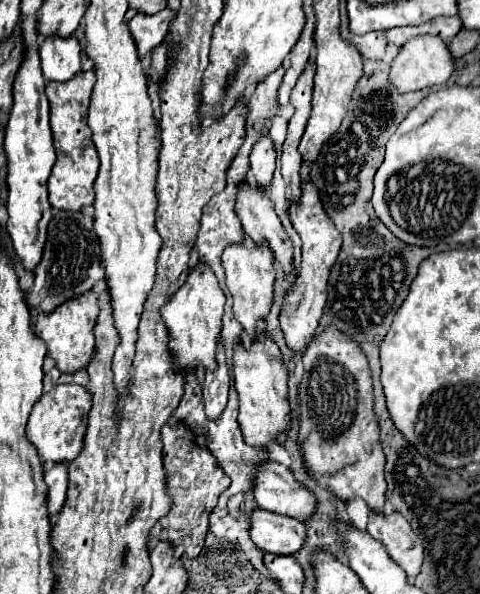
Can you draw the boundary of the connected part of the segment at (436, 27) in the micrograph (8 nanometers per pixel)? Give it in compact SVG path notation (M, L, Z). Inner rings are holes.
M450 16L450 18L436 18L436 20L432 20L432 30L430 30L430 34L442 36L444 42L448 42L448 40L452 40L460 30L462 30L462 20L460 20L458 16Z

